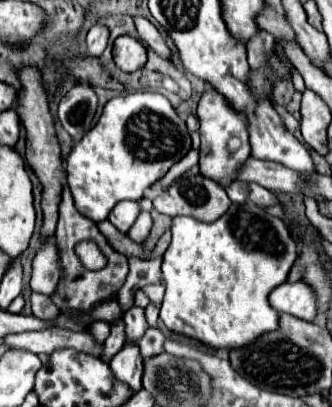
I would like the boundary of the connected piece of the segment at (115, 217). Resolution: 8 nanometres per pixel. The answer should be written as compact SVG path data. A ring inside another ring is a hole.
M126 200L126 202L118 202L118 206L114 206L114 210L110 212L108 220L120 230L120 232L126 232L134 220L138 218L140 214L140 206L138 202L132 202L132 200Z

